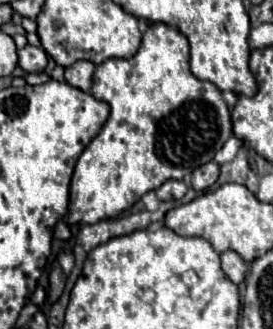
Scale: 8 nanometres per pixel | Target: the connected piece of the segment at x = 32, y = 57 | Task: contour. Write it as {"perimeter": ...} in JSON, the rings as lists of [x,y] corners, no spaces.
{"perimeter":[[[27,45],[19,51],[19,67],[27,73],[41,73],[47,67],[47,55],[41,47]]]}

